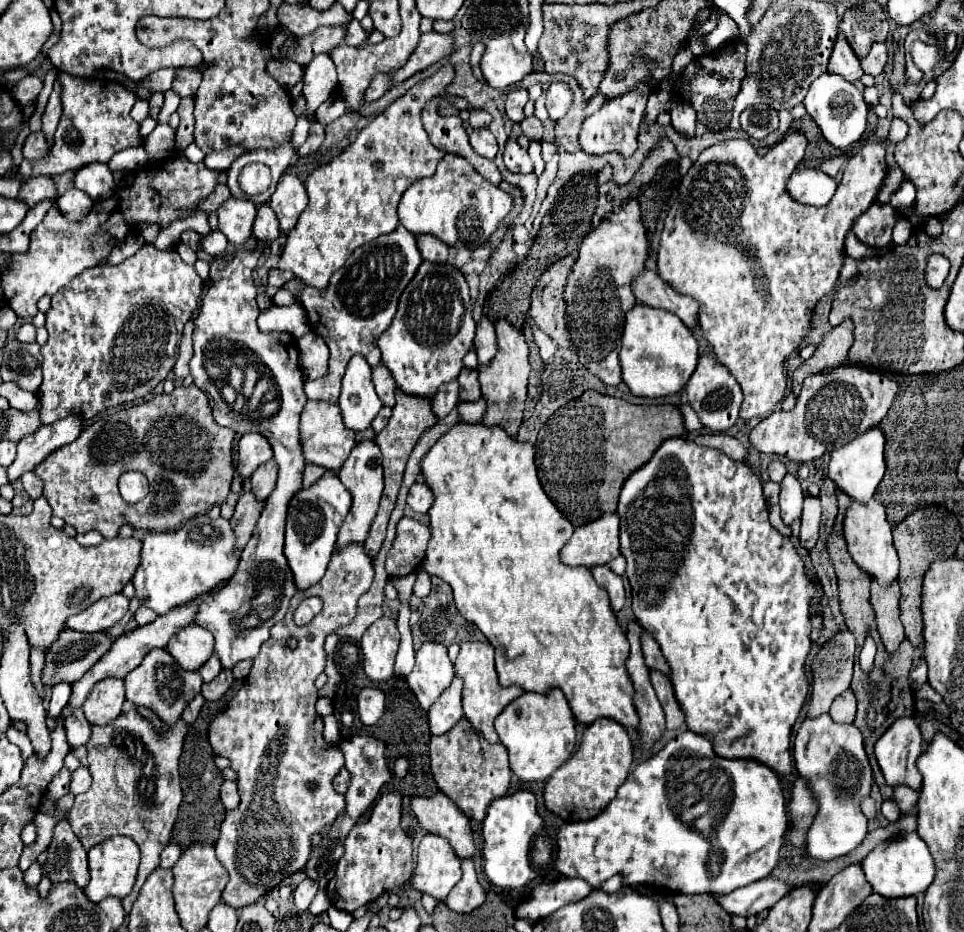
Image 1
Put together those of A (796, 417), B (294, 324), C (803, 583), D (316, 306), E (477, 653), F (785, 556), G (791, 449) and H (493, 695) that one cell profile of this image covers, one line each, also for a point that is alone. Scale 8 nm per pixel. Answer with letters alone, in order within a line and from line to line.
A G
B
C F
D
E H

